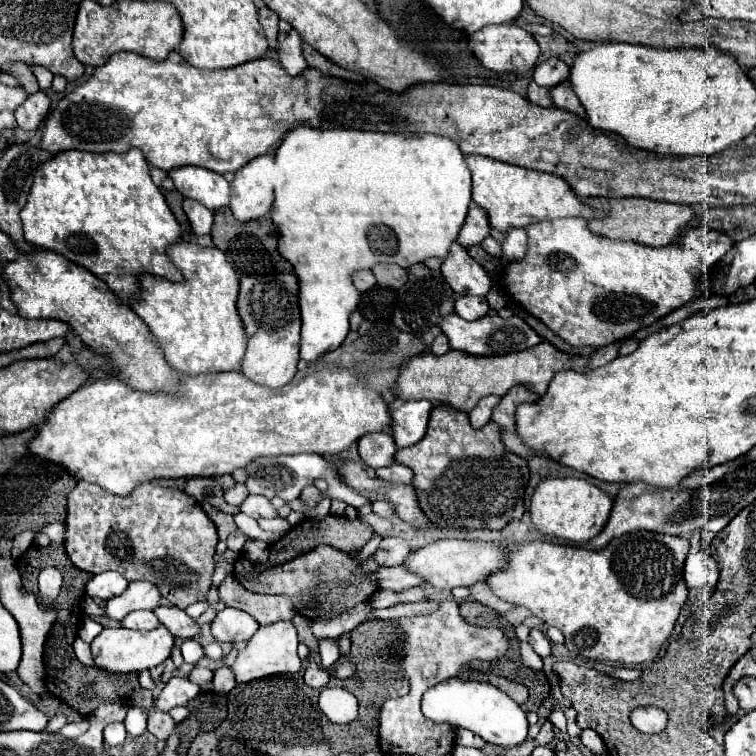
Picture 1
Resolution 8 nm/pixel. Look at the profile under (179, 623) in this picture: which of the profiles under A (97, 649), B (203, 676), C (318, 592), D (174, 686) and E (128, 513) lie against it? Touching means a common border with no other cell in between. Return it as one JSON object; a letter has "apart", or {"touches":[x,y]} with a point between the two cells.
{"A":{"touches":[169,630]},"B":"apart","C":"apart","D":"apart","E":{"touches":[177,607]}}

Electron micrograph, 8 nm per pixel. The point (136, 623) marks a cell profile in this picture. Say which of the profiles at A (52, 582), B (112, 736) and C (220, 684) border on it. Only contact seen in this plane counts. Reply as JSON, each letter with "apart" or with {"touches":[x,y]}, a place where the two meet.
{"A":"apart","B":"apart","C":"apart"}

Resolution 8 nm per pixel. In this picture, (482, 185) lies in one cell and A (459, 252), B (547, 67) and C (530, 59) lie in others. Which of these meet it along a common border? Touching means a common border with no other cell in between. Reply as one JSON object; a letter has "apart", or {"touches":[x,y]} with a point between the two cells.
{"A":"apart","B":"apart","C":"apart"}

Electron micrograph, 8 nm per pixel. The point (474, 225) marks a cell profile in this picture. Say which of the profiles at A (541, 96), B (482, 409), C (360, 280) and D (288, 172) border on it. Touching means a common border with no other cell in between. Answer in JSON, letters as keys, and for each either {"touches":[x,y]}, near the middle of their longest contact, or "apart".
{"A":"apart","B":"apart","C":"apart","D":{"touches":[464,220]}}

